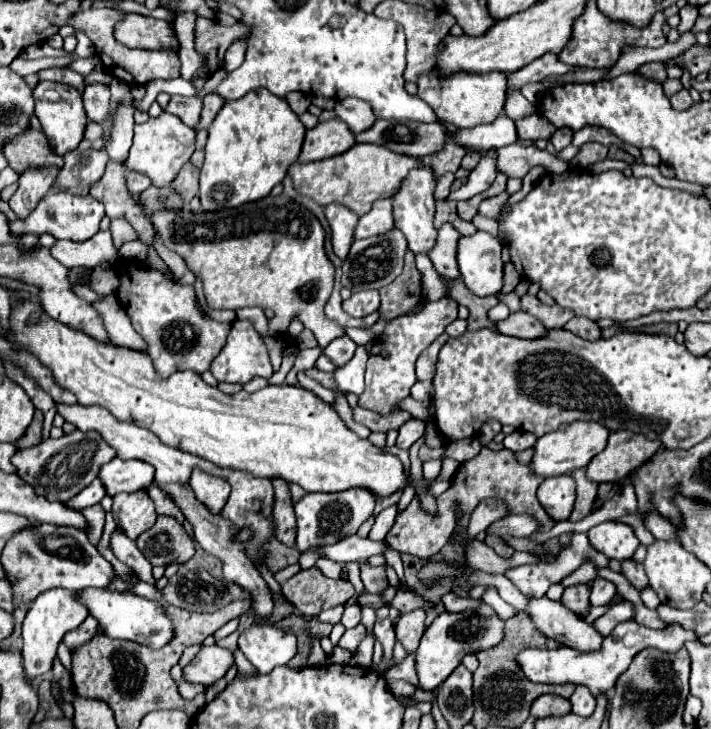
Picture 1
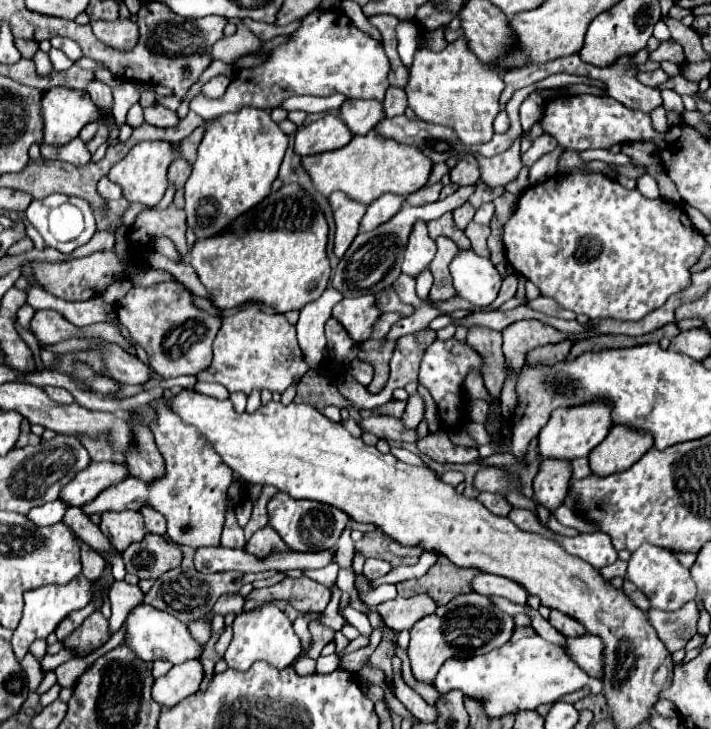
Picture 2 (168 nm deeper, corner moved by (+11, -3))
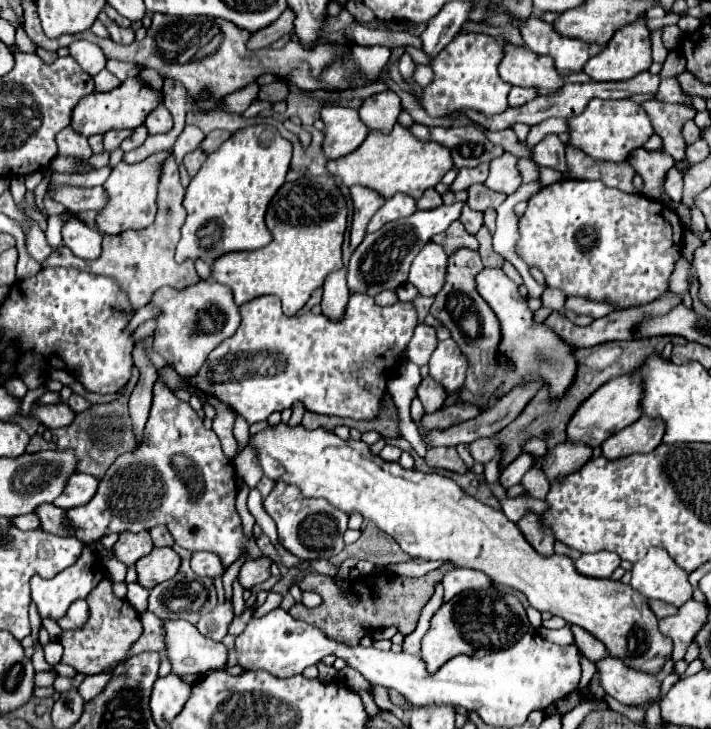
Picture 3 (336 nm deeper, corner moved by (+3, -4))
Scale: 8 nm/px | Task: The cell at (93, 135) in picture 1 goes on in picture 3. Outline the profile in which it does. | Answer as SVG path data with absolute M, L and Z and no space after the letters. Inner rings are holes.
M110 130L110 132L106 132L106 134L104 134L104 150L112 152L112 150L118 148L118 146L122 144L122 140L128 138L130 134L132 134L132 132L128 132L128 130Z

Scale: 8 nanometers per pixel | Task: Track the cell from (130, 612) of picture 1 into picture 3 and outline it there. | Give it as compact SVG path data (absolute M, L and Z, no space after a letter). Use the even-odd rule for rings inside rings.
M162 620L164 628L164 642L166 648L162 650L162 656L166 656L172 664L174 674L200 674L210 668L224 668L228 650L222 642L214 642L208 636L202 636L198 628L186 620Z

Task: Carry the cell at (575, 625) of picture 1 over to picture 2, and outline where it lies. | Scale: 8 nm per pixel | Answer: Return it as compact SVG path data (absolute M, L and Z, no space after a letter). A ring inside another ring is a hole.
M582 635L566 639L568 657L580 665L580 669L596 679L604 677L604 643L594 635Z

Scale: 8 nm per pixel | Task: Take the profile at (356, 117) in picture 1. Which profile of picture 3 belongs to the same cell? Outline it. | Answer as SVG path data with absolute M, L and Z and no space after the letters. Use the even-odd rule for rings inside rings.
M388 90L388 92L382 92L382 94L368 96L362 102L358 114L360 114L360 120L370 130L376 130L376 132L382 132L382 134L390 134L392 126L396 124L396 118L398 118L400 110L402 110L402 106L400 106L398 94Z

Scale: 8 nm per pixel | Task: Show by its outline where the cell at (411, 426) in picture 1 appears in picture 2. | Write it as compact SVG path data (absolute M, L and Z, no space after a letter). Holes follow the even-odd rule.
M416 393L416 395L410 395L402 421L404 421L408 427L416 427L422 419L424 419L424 399L422 399L418 393Z

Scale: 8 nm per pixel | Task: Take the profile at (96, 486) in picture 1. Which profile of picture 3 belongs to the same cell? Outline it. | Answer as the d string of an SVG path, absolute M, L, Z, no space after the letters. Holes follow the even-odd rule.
M24 514L24 516L16 516L16 518L12 518L12 522L16 524L16 526L20 526L22 530L32 530L32 528L40 528L40 518L38 518L38 514Z

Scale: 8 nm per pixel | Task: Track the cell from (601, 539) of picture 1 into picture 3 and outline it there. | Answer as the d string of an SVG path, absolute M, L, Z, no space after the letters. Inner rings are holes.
M608 550L582 554L576 560L576 570L580 570L580 574L584 576L594 576L594 578L610 578L618 566L620 566L620 556Z

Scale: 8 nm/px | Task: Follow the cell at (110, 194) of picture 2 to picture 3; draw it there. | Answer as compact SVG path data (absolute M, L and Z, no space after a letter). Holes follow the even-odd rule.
M102 186L94 188L58 188L48 190L48 196L52 196L56 202L64 204L70 212L82 212L82 210L102 210L108 204L108 192Z

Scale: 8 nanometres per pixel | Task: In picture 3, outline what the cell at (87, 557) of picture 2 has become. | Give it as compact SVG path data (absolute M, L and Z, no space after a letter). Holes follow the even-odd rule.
M104 576L100 584L92 590L92 596L88 596L88 606L90 606L88 624L76 632L62 632L60 644L64 646L62 664L68 664L76 668L76 672L92 676L100 674L108 666L114 666L126 658L128 648L142 634L142 624L140 624L140 614L132 608L132 604L112 594L112 580L108 576Z

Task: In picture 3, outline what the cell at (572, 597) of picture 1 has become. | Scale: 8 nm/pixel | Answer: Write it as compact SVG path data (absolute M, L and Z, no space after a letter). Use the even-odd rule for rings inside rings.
M570 626L570 630L574 634L574 644L578 646L580 654L588 656L588 660L592 660L592 662L596 662L596 660L600 660L600 656L604 656L604 652L606 652L604 644L600 640L596 640L588 630L584 630L580 626Z

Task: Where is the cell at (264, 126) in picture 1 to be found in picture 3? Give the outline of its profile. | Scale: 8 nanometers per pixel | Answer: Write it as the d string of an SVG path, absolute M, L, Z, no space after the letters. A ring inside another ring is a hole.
M254 124L246 130L238 130L216 152L208 154L186 188L184 208L188 216L176 248L176 260L204 258L212 262L226 252L266 246L272 238L264 224L264 214L278 188L284 184L290 158L292 142L282 138L270 124Z

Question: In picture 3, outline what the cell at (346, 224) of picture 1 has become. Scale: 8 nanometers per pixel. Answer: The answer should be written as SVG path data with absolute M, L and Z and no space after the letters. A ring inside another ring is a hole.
M352 186L352 204L354 204L354 216L352 216L352 230L350 230L350 250L354 252L356 246L364 240L366 236L366 224L374 216L374 212L384 204L384 198L376 196L370 188L360 188Z

